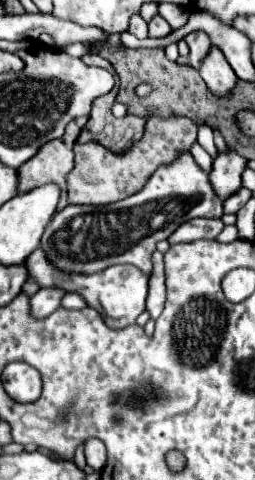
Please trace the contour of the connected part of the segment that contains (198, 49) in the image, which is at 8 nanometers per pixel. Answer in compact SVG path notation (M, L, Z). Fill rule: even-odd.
M196 30L196 32L190 32L186 38L184 38L186 42L188 42L188 46L190 46L190 54L188 54L188 64L190 66L194 66L194 68L198 68L198 64L200 64L200 58L204 58L206 54L208 54L208 50L210 50L210 38L208 38L208 34L204 34L204 30L200 32L200 30Z

